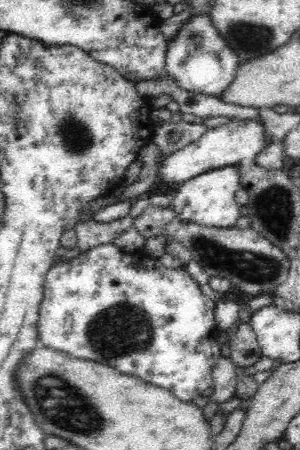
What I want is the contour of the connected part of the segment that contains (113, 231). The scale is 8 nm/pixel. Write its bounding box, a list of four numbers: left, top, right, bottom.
[73,215,133,251]

